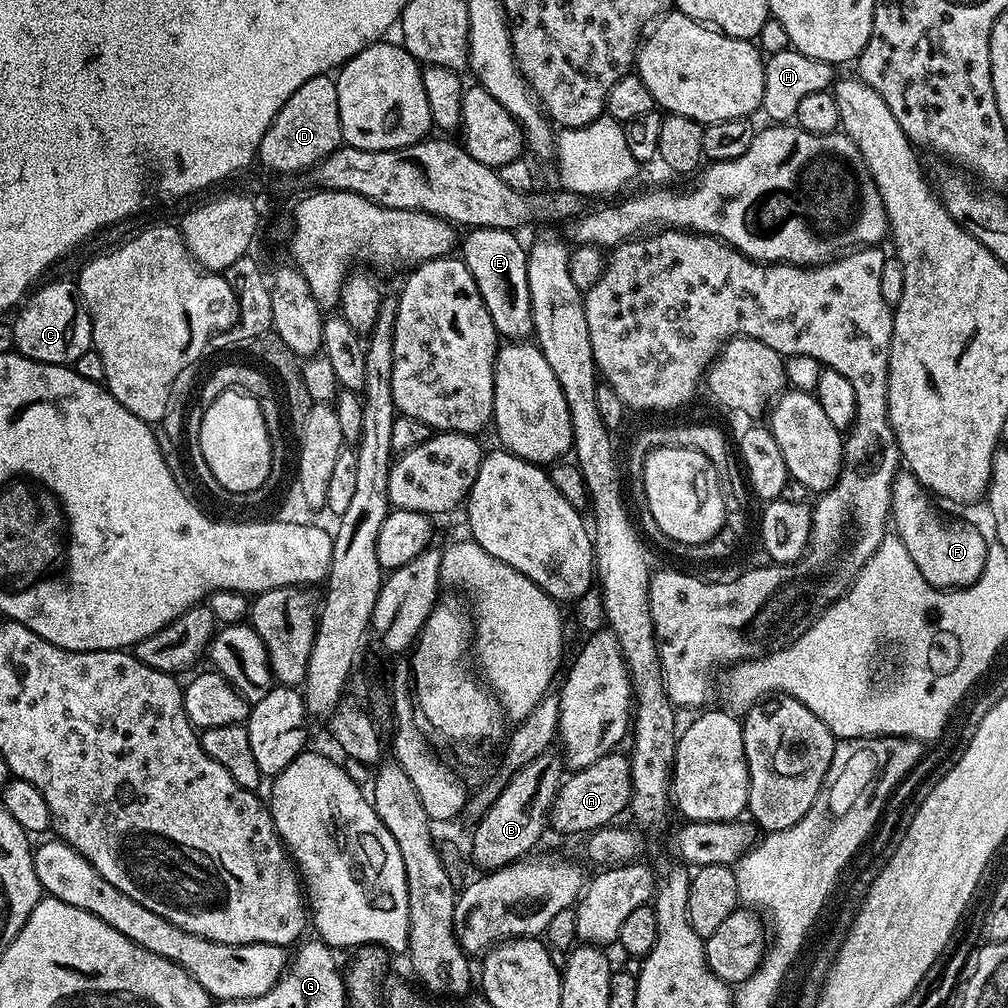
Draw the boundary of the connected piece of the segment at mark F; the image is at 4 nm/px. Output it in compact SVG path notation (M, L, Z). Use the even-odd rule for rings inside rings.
M907 470L897 472L891 484L893 529L928 584L945 590L968 587L980 577L985 566L988 540L974 525L942 516L929 499L915 475Z

